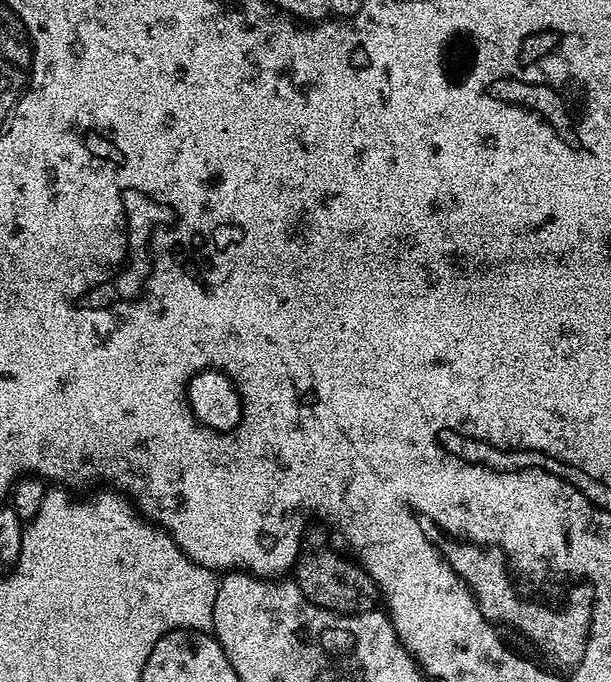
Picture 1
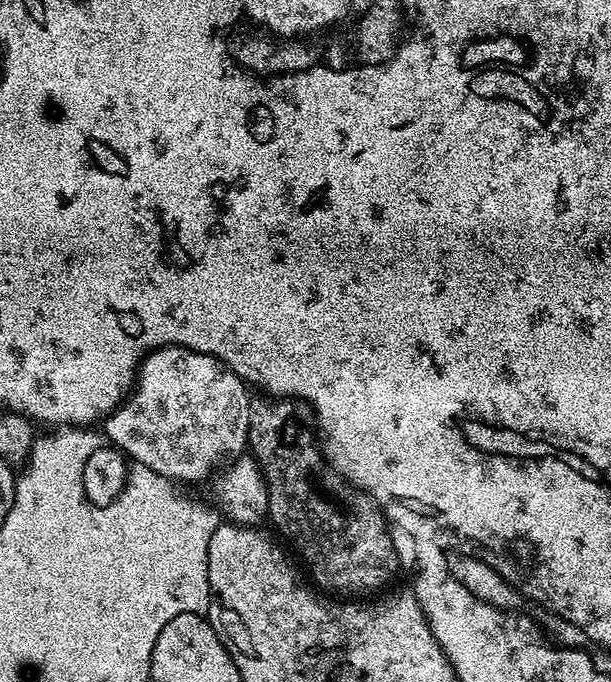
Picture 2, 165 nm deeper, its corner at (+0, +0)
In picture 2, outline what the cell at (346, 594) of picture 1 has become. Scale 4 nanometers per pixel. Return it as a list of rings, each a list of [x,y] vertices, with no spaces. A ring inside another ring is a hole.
[[[252,398],[248,402],[246,448],[264,475],[264,485],[268,491],[267,519],[272,520],[273,526],[296,547],[297,554],[308,567],[307,575],[311,583],[321,593],[332,598],[368,598],[384,590],[379,588],[386,587],[400,568],[400,559],[384,520],[384,509],[373,496],[354,487],[325,460],[314,427],[314,413],[304,401],[291,398],[259,399]]]

